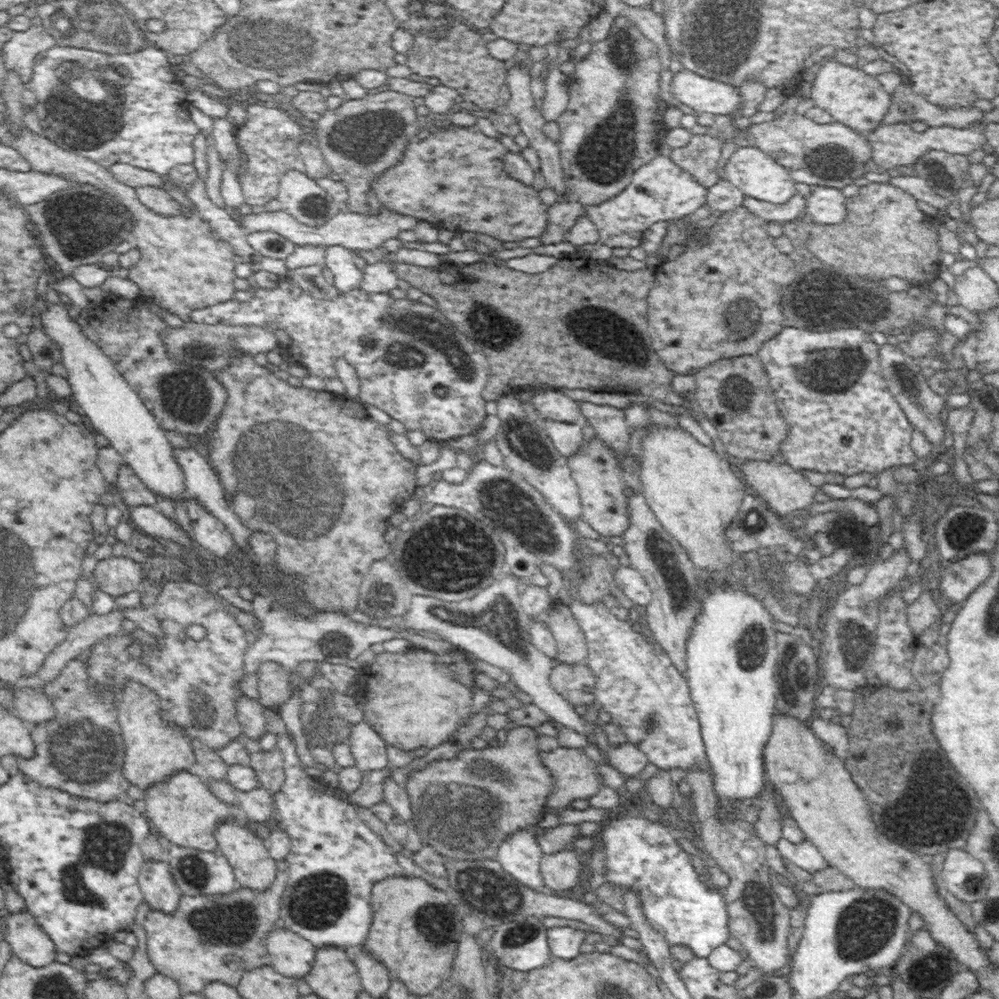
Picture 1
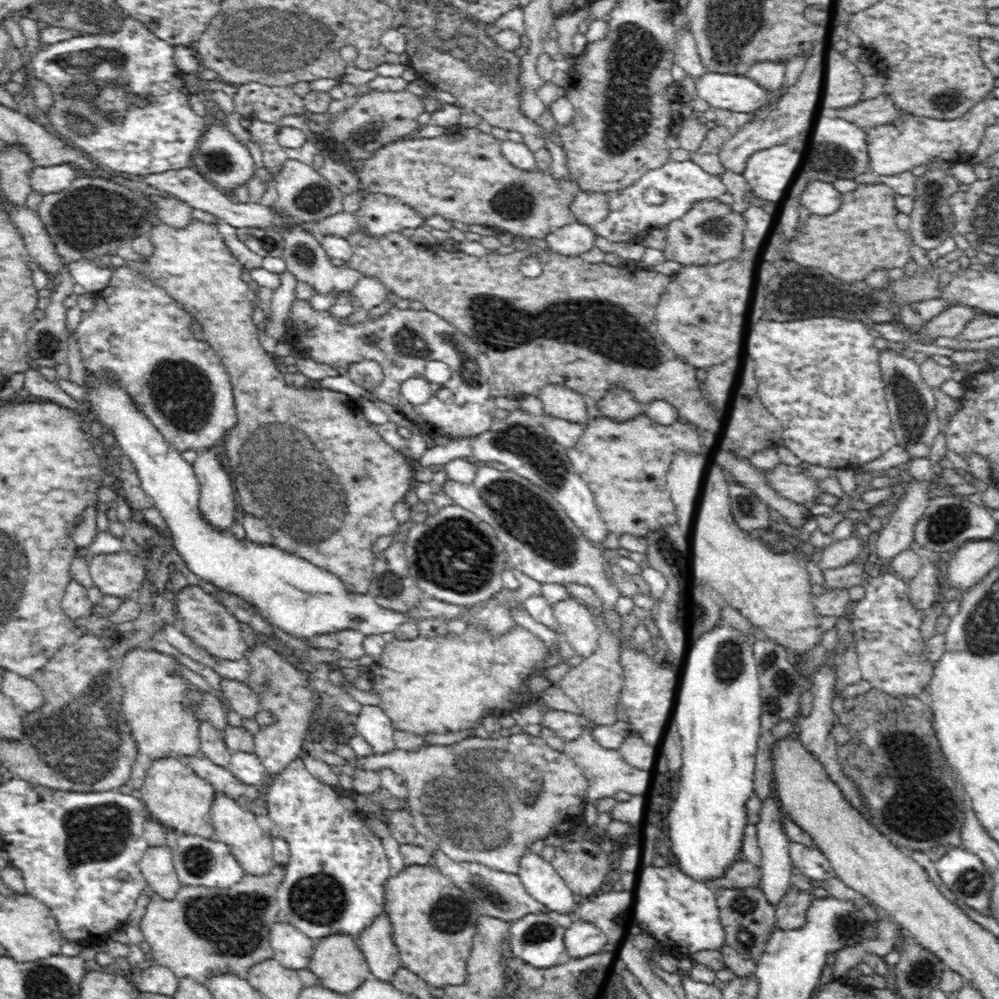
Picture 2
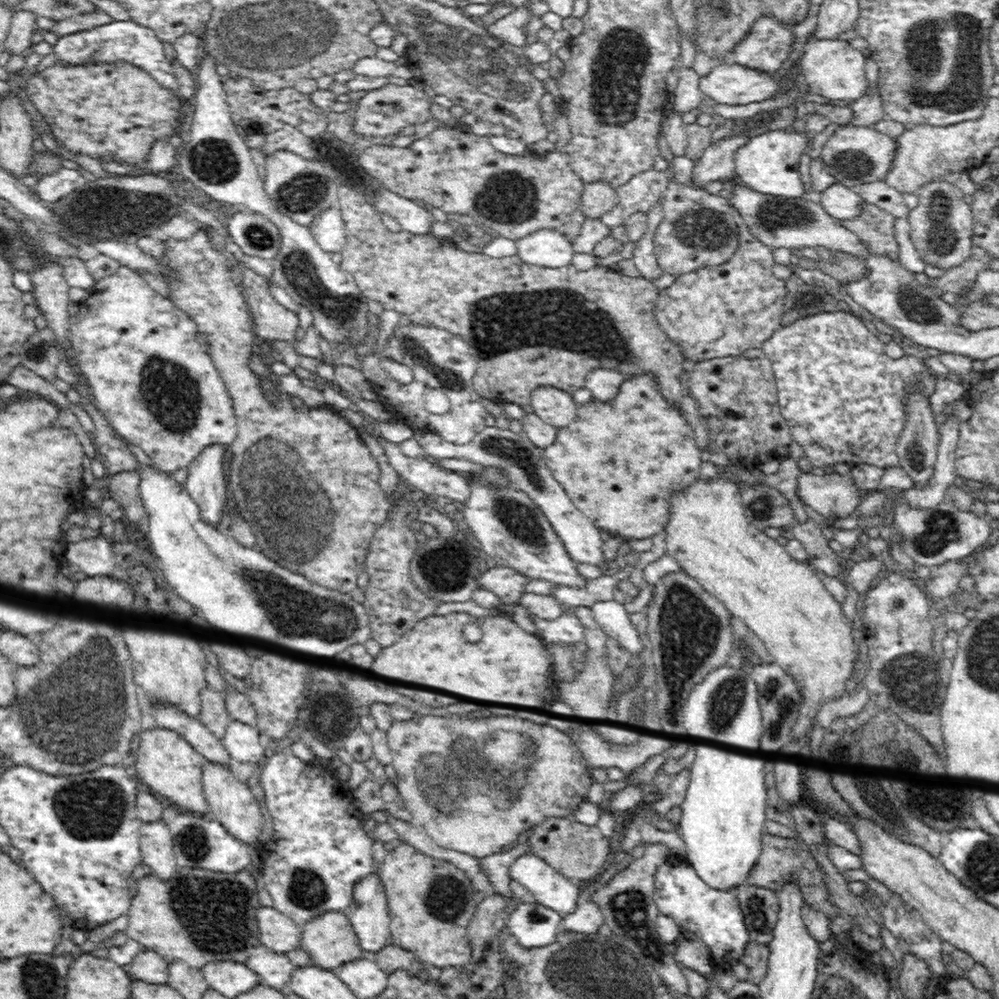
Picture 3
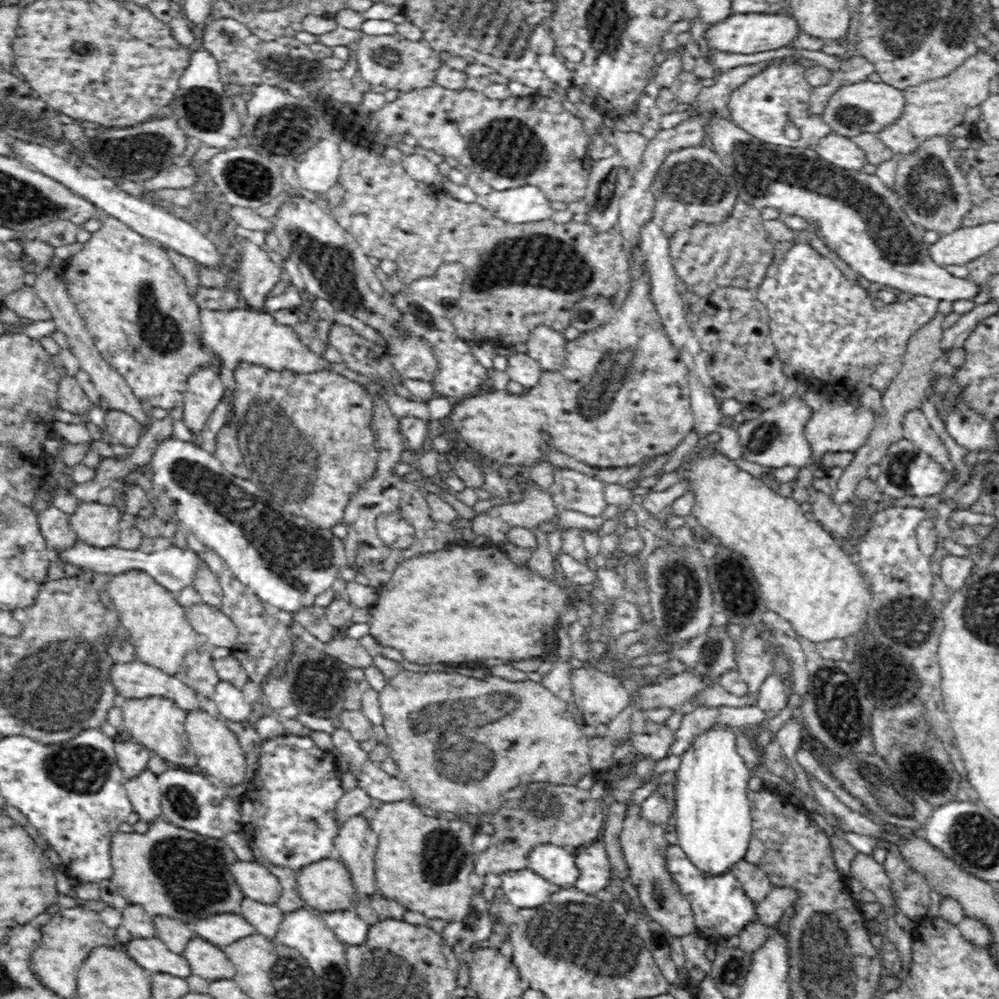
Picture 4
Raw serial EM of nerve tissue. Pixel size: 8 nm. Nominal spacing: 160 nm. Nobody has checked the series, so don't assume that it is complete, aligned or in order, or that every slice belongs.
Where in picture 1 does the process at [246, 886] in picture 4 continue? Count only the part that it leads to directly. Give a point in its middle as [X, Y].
[292, 955]

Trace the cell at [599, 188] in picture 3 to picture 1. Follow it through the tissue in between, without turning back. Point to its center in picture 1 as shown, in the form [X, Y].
[561, 217]

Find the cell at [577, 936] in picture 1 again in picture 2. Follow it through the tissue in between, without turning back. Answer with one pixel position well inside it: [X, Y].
[582, 939]

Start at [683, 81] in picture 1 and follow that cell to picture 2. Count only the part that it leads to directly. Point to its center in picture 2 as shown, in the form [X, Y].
[729, 92]

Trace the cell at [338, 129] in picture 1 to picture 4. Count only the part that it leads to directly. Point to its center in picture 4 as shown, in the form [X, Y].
[392, 60]

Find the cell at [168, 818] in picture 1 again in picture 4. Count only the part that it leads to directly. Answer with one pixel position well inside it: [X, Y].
[160, 724]

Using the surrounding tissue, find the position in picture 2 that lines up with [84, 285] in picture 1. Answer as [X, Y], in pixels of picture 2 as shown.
[86, 285]

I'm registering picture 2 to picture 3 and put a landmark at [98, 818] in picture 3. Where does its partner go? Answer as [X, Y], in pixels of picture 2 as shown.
[98, 829]

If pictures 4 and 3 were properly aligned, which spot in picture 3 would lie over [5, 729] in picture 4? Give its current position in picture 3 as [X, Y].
[16, 757]

